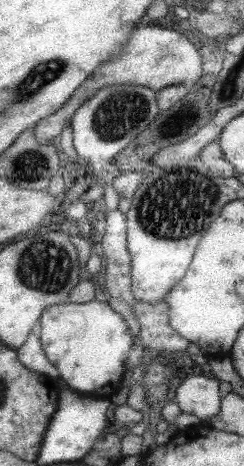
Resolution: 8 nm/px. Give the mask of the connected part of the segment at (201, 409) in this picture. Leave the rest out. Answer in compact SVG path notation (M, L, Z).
M202 374L186 376L175 390L175 397L172 401L176 402L179 410L186 415L194 415L201 422L216 415L218 403L220 403L220 391L218 391L218 380L206 379Z

